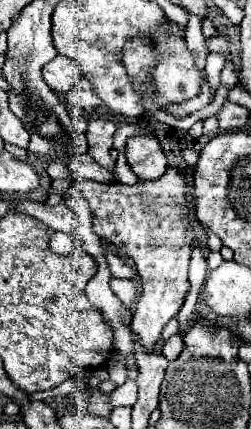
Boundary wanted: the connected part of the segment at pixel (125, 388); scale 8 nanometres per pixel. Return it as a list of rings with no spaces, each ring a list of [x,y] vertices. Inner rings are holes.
[[[124,382],[122,386],[118,386],[114,392],[106,394],[110,398],[110,406],[112,408],[118,408],[118,406],[134,406],[136,402],[136,396],[138,396],[138,386],[136,382]]]

